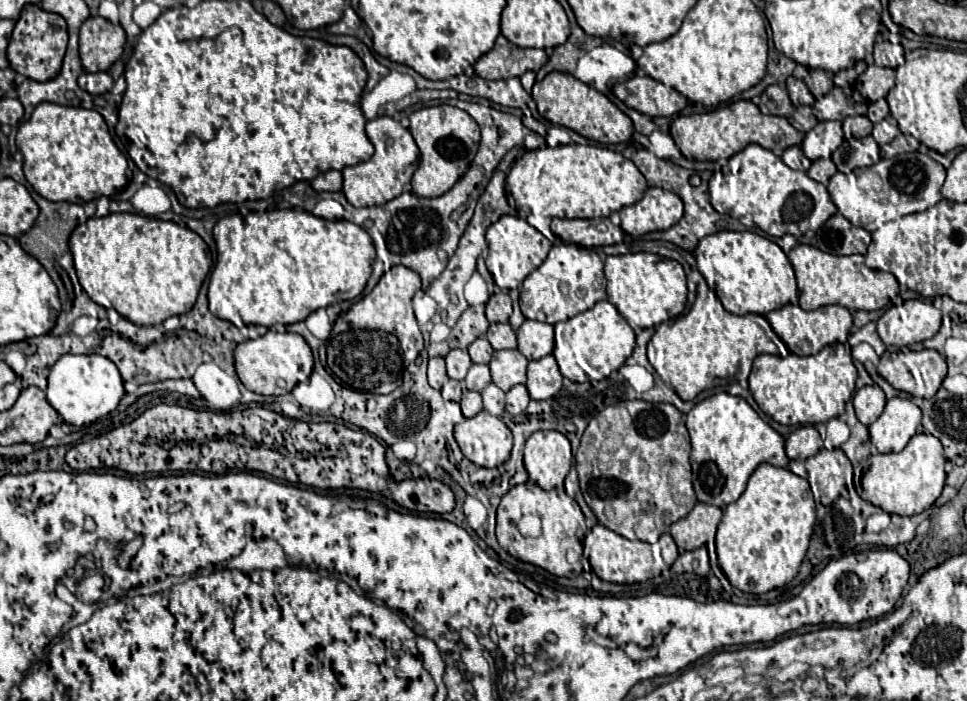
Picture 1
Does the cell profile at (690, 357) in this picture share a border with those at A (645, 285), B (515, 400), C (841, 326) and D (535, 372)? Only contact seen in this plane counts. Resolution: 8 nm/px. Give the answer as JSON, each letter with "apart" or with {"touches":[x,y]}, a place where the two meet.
{"A":{"touches":[666,320]},"B":"apart","C":{"touches":[778,336]},"D":"apart"}

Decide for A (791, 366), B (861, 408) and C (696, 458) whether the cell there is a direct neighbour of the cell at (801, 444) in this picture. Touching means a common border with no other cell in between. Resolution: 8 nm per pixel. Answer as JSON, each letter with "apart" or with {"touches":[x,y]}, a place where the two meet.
{"A":{"touches":[804,424]},"B":"apart","C":{"touches":[785,449]}}

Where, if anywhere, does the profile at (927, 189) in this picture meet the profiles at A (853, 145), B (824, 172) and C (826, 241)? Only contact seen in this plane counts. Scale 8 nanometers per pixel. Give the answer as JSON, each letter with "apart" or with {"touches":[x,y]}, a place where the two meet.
{"A":{"touches":[859,167]},"B":{"touches":[830,178]},"C":{"touches":[851,222]}}

